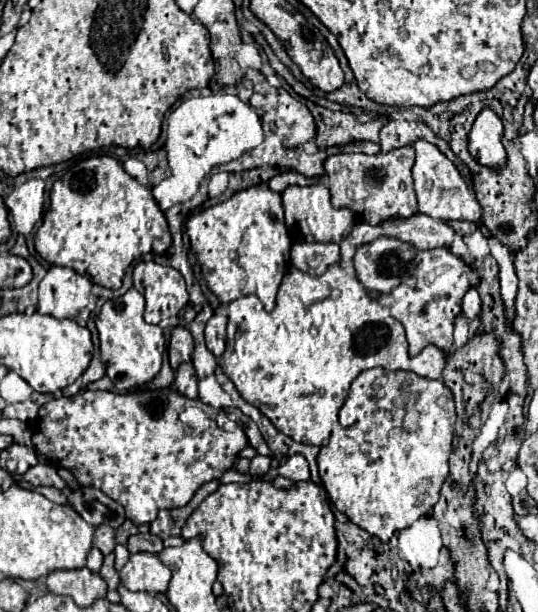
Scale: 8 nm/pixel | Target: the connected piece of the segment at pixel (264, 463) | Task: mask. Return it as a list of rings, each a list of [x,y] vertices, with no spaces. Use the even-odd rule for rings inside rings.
[[[257,454],[257,456],[251,460],[249,474],[251,474],[251,476],[263,476],[263,474],[269,470],[269,464],[271,464],[271,458],[269,458],[269,456]]]

